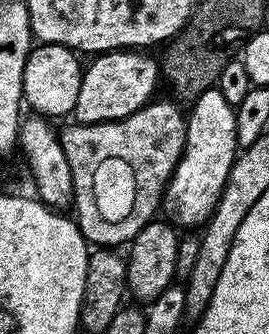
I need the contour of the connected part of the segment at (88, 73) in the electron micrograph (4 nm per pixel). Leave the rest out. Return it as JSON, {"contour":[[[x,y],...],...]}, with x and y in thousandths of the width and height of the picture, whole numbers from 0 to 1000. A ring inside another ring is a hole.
{"contour":[[[513,147],[353,162],[305,216],[271,353],[294,368],[428,368],[561,305],[572,257],[595,249],[595,189],[584,174],[554,177],[543,165],[554,162]]]}

